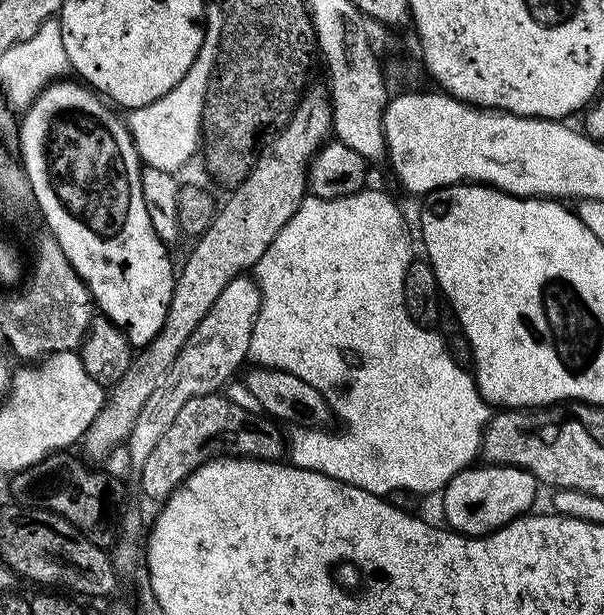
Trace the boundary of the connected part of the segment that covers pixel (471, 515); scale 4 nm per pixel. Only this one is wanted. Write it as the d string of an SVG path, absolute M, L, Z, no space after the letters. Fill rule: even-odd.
M470 465L460 471L443 488L440 496L441 503L445 506L444 522L452 530L470 537L488 535L490 531L497 531L514 519L522 518L532 508L533 498L539 489L537 478L529 471L518 467L477 466Z

